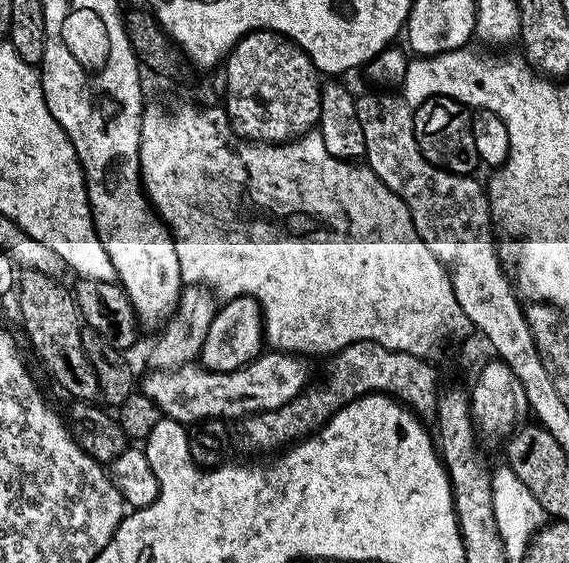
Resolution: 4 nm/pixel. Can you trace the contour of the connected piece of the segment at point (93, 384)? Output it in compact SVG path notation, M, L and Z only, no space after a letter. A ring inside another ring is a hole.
M23 270L20 275L18 311L22 314L22 327L34 355L42 362L50 379L74 401L94 401L99 398L98 378L82 348L84 326L73 294L58 284L59 280L43 271ZM22 287L22 292L21 291Z

